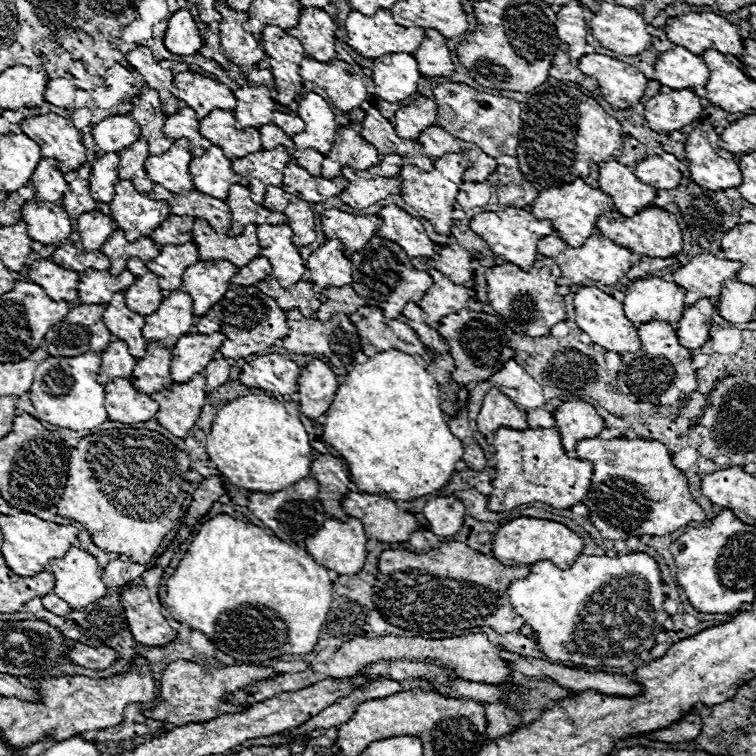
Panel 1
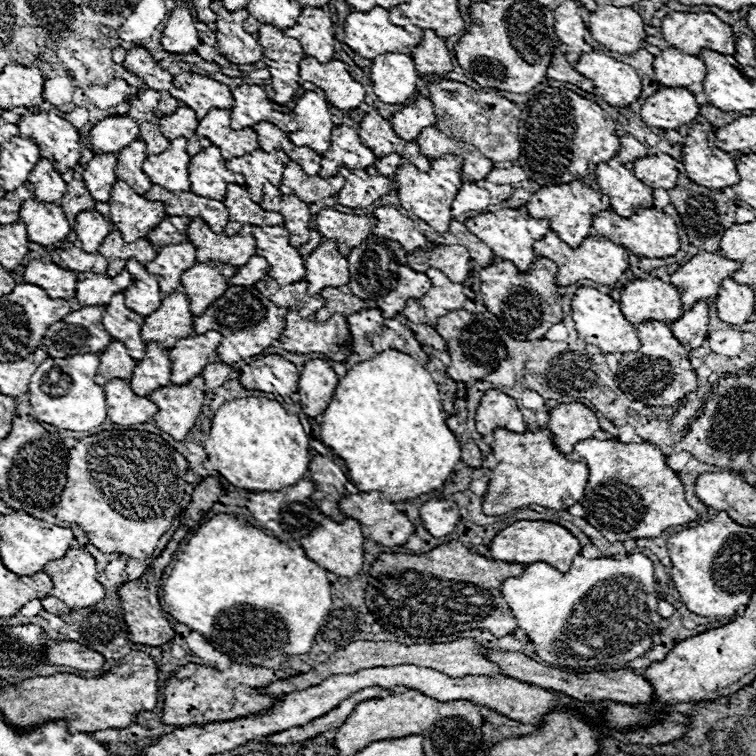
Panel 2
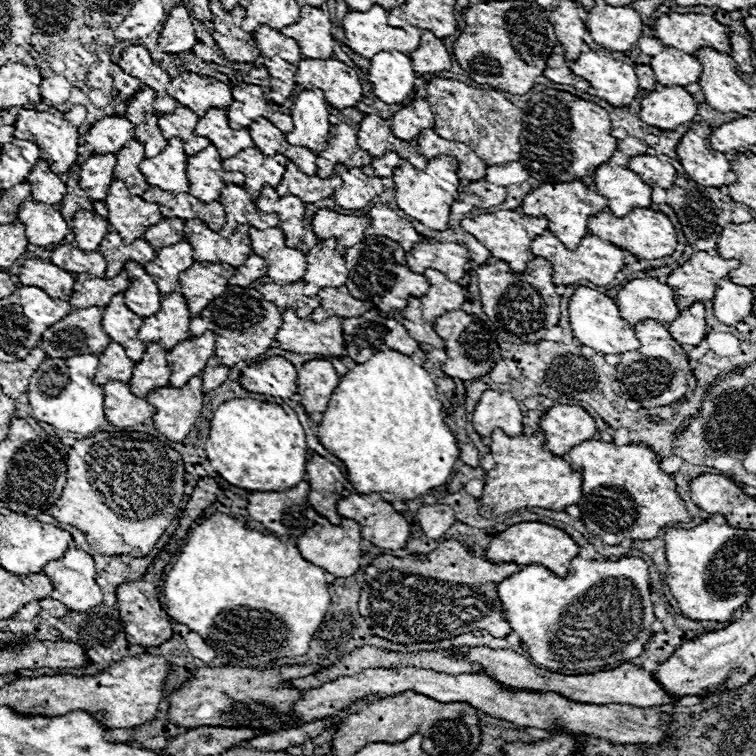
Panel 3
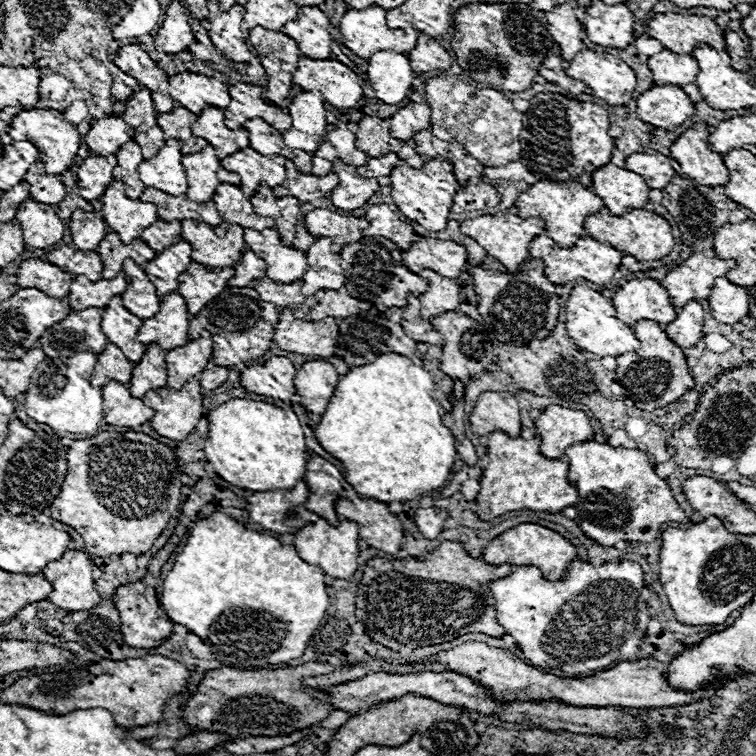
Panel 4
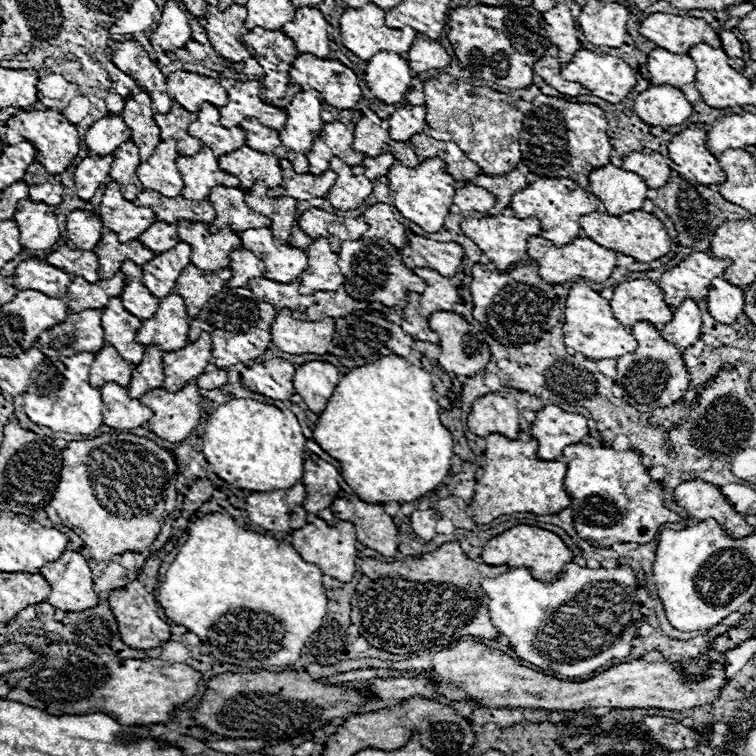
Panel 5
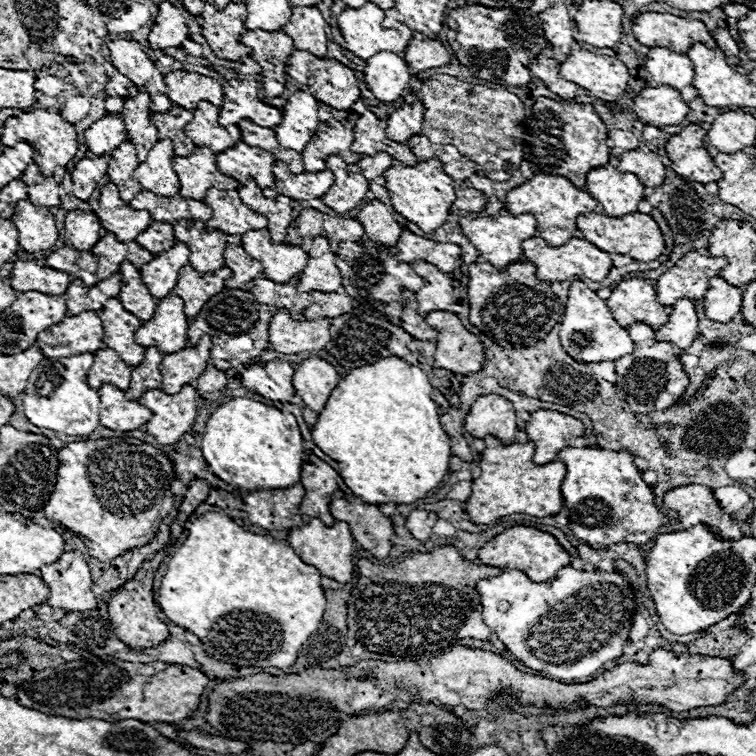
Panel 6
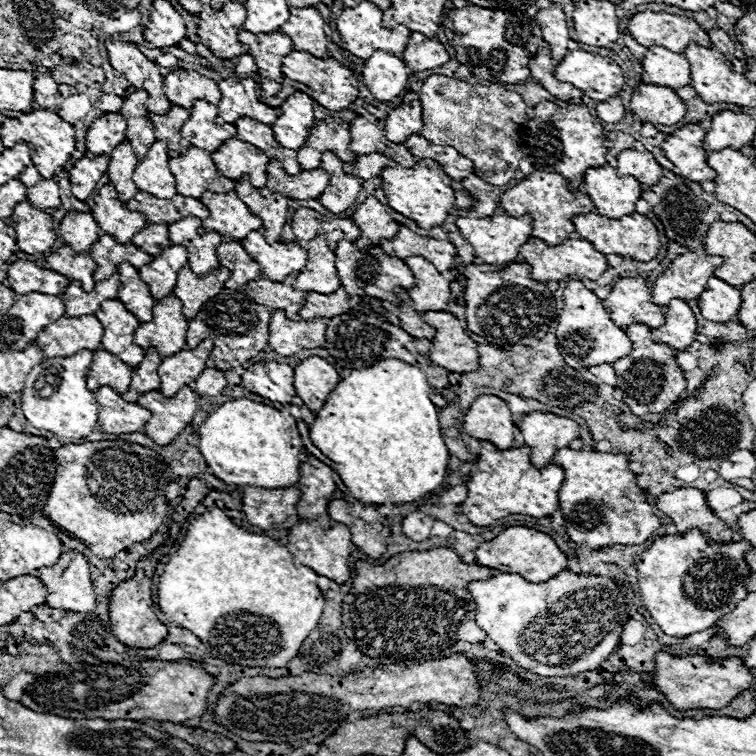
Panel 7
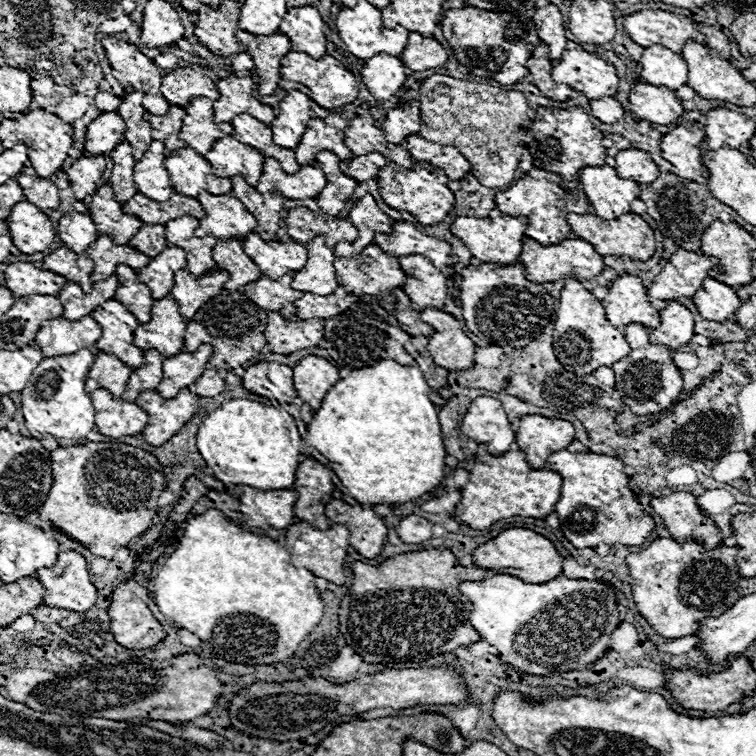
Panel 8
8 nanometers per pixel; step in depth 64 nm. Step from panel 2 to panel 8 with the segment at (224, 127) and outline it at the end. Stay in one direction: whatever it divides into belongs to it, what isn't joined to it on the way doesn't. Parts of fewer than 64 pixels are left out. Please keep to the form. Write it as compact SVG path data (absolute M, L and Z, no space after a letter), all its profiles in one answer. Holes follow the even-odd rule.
M196 98L192 104L186 108L184 116L184 126L180 130L180 140L184 140L190 148L196 148L196 152L206 154L212 150L212 146L228 136L214 124L214 106L210 100Z

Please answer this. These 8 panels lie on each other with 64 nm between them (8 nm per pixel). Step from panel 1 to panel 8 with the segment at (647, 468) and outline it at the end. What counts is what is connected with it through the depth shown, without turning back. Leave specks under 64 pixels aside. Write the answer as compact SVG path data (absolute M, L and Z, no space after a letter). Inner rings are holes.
M558 450L548 458L546 468L556 470L562 476L560 504L556 504L556 512L564 536L576 548L596 548L598 544L642 546L644 540L650 538L656 524L628 486L630 476L624 474L624 462L620 458L594 452Z

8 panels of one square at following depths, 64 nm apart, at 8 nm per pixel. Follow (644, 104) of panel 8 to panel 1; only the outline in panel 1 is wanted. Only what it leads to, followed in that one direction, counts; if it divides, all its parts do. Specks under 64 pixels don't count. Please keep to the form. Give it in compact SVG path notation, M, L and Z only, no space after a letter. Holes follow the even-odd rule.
M670 90L650 98L644 116L654 132L674 132L694 122L702 110L700 98L692 90Z

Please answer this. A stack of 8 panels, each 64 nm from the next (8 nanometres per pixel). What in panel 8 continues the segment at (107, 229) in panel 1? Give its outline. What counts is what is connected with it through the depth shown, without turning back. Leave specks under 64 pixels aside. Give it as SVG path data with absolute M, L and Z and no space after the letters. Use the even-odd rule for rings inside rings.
M66 212L56 228L56 234L72 252L84 252L100 234L90 214Z

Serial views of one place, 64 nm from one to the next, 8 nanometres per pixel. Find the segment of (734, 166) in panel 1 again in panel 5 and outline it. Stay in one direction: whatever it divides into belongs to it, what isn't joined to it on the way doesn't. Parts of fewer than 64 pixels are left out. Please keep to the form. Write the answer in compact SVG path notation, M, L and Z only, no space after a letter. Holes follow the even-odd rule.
M698 124L674 136L668 152L678 164L678 172L688 180L696 180L698 184L722 184L726 180L726 172L720 168L716 156L706 150L706 128Z

